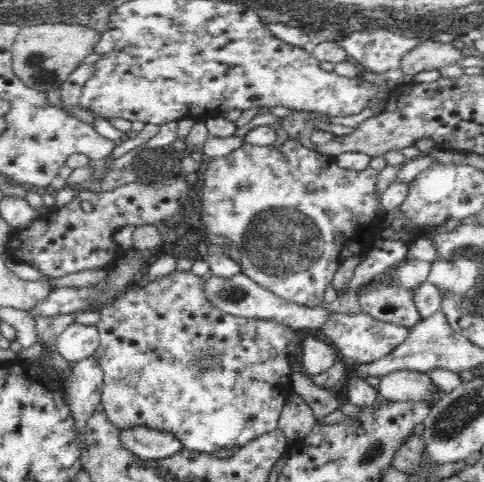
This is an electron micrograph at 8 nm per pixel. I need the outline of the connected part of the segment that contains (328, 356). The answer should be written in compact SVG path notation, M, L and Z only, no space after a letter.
M309 334L301 340L302 366L310 377L323 374L333 368L338 359L335 348Z

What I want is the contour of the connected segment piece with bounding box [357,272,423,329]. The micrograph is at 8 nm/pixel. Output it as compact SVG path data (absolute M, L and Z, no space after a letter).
M386 274L366 284L364 291L357 292L362 312L382 322L411 329L423 320L414 303L414 291L392 285Z

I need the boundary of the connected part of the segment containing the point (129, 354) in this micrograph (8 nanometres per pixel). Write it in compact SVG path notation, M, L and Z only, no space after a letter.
M178 271L150 281L144 288L135 287L126 290L110 306L98 309L100 321L97 323L99 330L100 346L96 350L96 360L104 372L104 388L101 397L100 410L121 431L135 426L147 426L152 430L161 430L173 434L183 444L184 449L211 453L220 448L242 447L260 435L268 434L278 429L280 414L286 404L289 393L292 392L291 384L291 359L287 352L288 343L296 335L296 330L289 325L280 325L274 321L262 321L248 318L236 318L215 308L204 293L205 277L196 276L190 272Z

